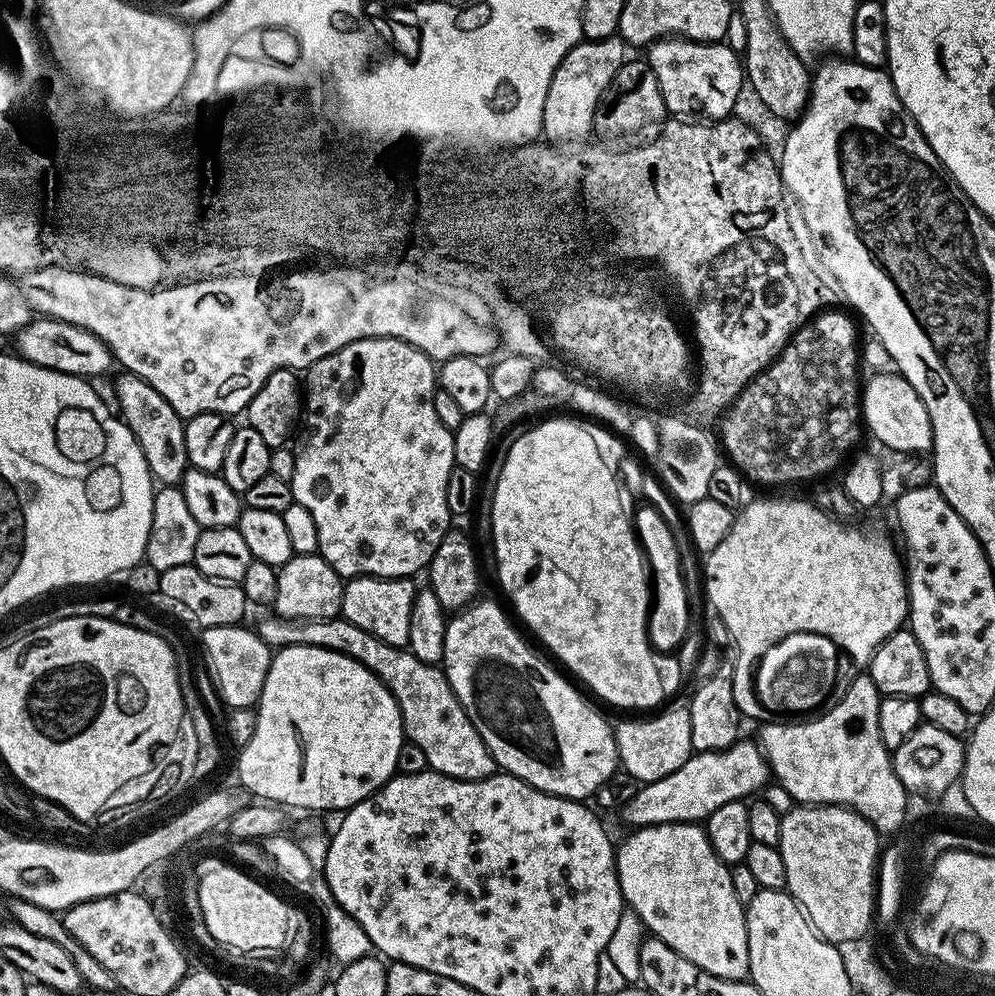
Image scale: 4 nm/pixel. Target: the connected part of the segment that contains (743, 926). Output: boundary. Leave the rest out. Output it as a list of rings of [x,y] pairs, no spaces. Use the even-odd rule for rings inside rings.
[[[699,823],[655,824],[649,828],[629,831],[627,834],[629,836],[621,844],[619,841],[616,848],[616,873],[618,874],[620,889],[624,895],[625,905],[635,912],[641,924],[653,937],[660,939],[674,950],[678,950],[678,954],[682,954],[682,958],[690,958],[690,962],[694,962],[694,966],[702,966],[702,970],[706,970],[718,978],[744,980],[748,976],[748,917],[746,908],[745,905],[738,902],[738,894],[734,894],[734,882],[729,865],[723,864],[718,858],[718,854],[714,854],[714,846],[710,846],[707,831]]]

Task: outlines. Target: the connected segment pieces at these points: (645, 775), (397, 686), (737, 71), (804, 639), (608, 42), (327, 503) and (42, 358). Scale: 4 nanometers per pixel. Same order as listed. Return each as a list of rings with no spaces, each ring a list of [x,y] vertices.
[[[687,707],[672,708],[661,716],[649,720],[624,720],[615,725],[616,755],[618,764],[640,784],[649,784],[666,774],[674,774],[682,762],[693,755],[691,744],[691,722]]]
[[[269,614],[260,625],[255,625],[254,631],[273,650],[295,644],[318,646],[346,654],[367,666],[391,690],[400,707],[404,735],[422,750],[422,754],[426,754],[431,771],[459,780],[481,780],[496,775],[496,759],[490,754],[486,742],[482,742],[478,730],[474,730],[474,722],[470,722],[466,710],[462,710],[462,702],[458,702],[443,667],[422,662],[411,650],[390,646],[374,638],[374,634],[358,630],[354,622],[343,618],[306,621]]]
[[[683,38],[655,40],[647,45],[646,52],[648,52],[646,59],[650,70],[654,70],[654,78],[658,78],[658,90],[662,90],[662,102],[673,117],[688,118],[691,117],[691,112],[697,112],[700,115],[697,117],[715,122],[733,115],[738,90],[741,89],[746,79],[741,53],[729,48],[724,42],[705,42]]]
[[[790,634],[762,654],[756,665],[754,694],[769,717],[780,722],[799,722],[819,713],[833,699],[836,679],[840,676],[840,660],[840,649],[822,634]]]
[[[614,35],[605,40],[584,40],[575,44],[566,58],[562,58],[558,70],[554,70],[554,78],[546,94],[546,106],[542,114],[542,136],[545,141],[557,140],[567,145],[569,142],[583,141],[588,136],[587,132],[593,131],[600,96],[623,66],[626,59],[624,51],[624,41],[619,35]]]
[[[369,336],[367,340],[359,340],[318,362],[307,369],[302,380],[302,424],[308,427],[304,436],[304,445],[295,453],[292,485],[292,498],[295,503],[306,506],[314,517],[314,526],[318,526],[319,555],[339,574],[341,578],[354,576],[407,576],[415,577],[415,572],[423,573],[434,558],[434,550],[438,550],[438,542],[450,531],[450,517],[446,506],[446,482],[450,482],[450,474],[456,467],[454,454],[453,429],[442,426],[438,422],[438,414],[434,414],[434,394],[438,391],[437,365],[422,350],[410,346],[406,342],[396,340],[392,336]]]
[[[33,318],[25,328],[15,333],[14,348],[20,359],[29,364],[81,378],[104,376],[114,368],[112,351],[98,337],[90,334],[90,330],[51,318]]]

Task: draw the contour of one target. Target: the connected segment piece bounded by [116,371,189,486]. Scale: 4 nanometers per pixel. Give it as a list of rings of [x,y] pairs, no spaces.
[[[121,371],[119,375],[116,380],[119,415],[138,441],[153,479],[164,486],[177,485],[189,467],[185,450],[185,417],[179,416],[174,406],[170,406],[170,402],[166,402],[166,398],[162,398],[162,394],[150,386],[150,382],[138,378],[132,372]]]

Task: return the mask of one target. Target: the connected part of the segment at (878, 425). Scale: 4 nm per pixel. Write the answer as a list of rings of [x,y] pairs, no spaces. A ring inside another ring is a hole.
[[[880,373],[869,375],[869,380],[862,388],[862,420],[872,431],[874,439],[885,449],[905,454],[912,452],[931,453],[932,450],[932,427],[930,426],[930,414],[926,414],[926,406],[906,382],[906,378],[897,373]]]

